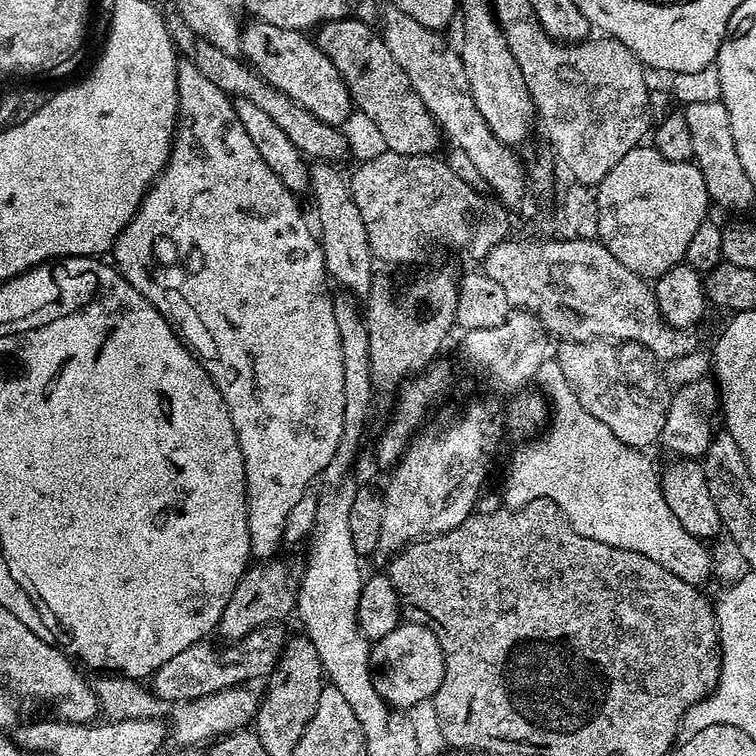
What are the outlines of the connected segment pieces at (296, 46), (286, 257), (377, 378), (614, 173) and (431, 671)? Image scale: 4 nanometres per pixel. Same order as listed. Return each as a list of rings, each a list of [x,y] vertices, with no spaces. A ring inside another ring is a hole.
[[[248,22],[240,33],[240,51],[247,63],[270,86],[284,92],[298,106],[314,114],[324,124],[343,125],[354,105],[348,87],[326,54],[304,32],[286,30],[263,22]]]
[[[181,59],[176,65],[176,89],[178,90],[178,98],[180,99],[180,111],[176,117],[176,134],[172,137],[172,153],[168,155],[168,165],[161,172],[155,184],[148,189],[144,195],[144,200],[140,203],[140,208],[130,218],[130,222],[118,234],[116,243],[112,245],[110,253],[111,259],[114,261],[115,267],[120,275],[126,278],[126,282],[130,282],[130,286],[134,286],[134,290],[138,290],[138,294],[142,294],[142,298],[149,300],[153,306],[158,309],[164,317],[168,319],[169,324],[176,330],[176,335],[184,341],[192,350],[192,355],[199,360],[200,365],[206,370],[206,374],[210,374],[210,378],[214,382],[214,386],[218,386],[218,390],[222,394],[222,398],[228,407],[230,414],[230,422],[234,422],[234,430],[238,434],[238,446],[242,446],[242,458],[246,466],[246,494],[248,495],[248,525],[250,526],[250,546],[252,547],[252,555],[257,561],[267,562],[277,555],[276,552],[282,548],[284,539],[284,527],[286,526],[286,514],[290,514],[291,508],[298,503],[298,498],[302,498],[302,494],[309,491],[311,480],[315,481],[319,477],[320,471],[326,466],[326,462],[330,462],[331,455],[338,448],[338,438],[342,436],[342,418],[344,417],[344,391],[342,390],[342,342],[338,338],[338,322],[334,322],[334,310],[332,309],[333,297],[324,293],[324,280],[326,281],[326,273],[324,271],[324,252],[320,249],[320,242],[315,231],[308,229],[308,224],[304,221],[304,216],[300,213],[300,204],[297,197],[286,186],[282,186],[282,182],[278,178],[278,174],[274,174],[274,170],[270,170],[270,166],[266,166],[262,154],[258,154],[258,150],[254,146],[254,142],[250,142],[250,138],[246,135],[246,130],[242,126],[242,122],[238,122],[238,114],[236,113],[235,103],[230,99],[228,93],[224,92],[214,82],[210,82],[210,78],[206,78],[206,74],[202,74],[202,70],[198,70],[198,66],[194,66],[191,60]]]
[[[436,272],[433,276],[428,276],[425,280],[420,280],[417,284],[412,284],[408,289],[405,290],[404,296],[396,296],[396,292],[387,284],[386,281],[380,280],[380,278],[373,279],[372,289],[368,291],[366,299],[362,304],[362,319],[366,330],[368,331],[368,337],[370,338],[370,374],[372,375],[372,386],[377,393],[388,392],[391,390],[399,389],[400,385],[404,383],[405,380],[417,375],[421,370],[428,367],[429,364],[433,363],[437,359],[436,351],[444,344],[444,339],[448,336],[448,331],[451,328],[455,329],[457,327],[456,322],[456,311],[458,310],[458,280],[454,275],[451,276],[448,272]]]
[[[637,146],[631,148],[626,154],[622,154],[622,158],[618,158],[618,162],[614,166],[614,170],[610,170],[610,174],[606,174],[606,178],[602,178],[602,182],[595,185],[594,191],[596,201],[598,202],[598,239],[615,258],[618,258],[622,265],[641,277],[647,282],[656,281],[659,276],[666,274],[666,270],[670,270],[674,266],[684,263],[684,255],[690,247],[692,235],[698,230],[698,226],[702,226],[704,220],[709,219],[710,201],[708,191],[706,190],[706,178],[702,178],[702,170],[692,160],[686,162],[670,162],[670,158],[662,158],[662,154],[658,154],[655,146]]]
[[[402,622],[386,638],[375,641],[370,648],[372,681],[391,708],[412,710],[415,704],[431,701],[444,677],[444,655],[438,638],[421,624]]]

